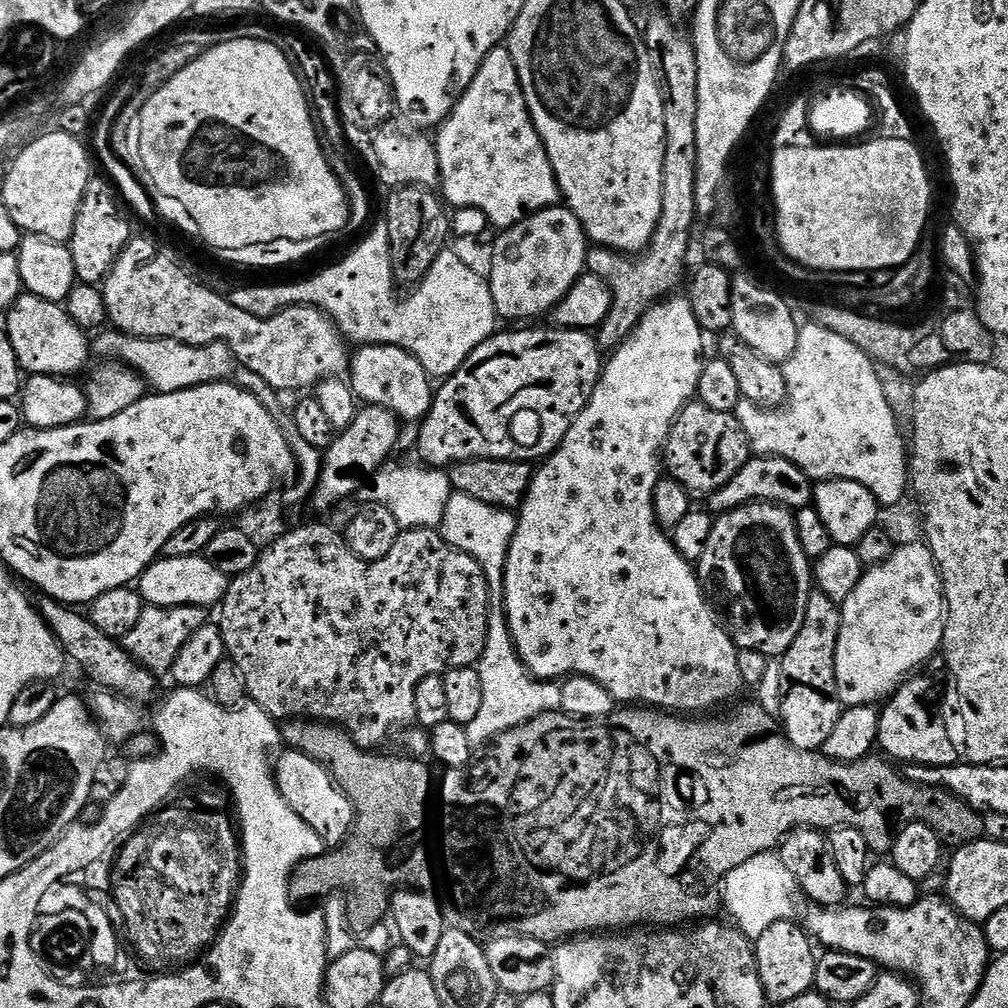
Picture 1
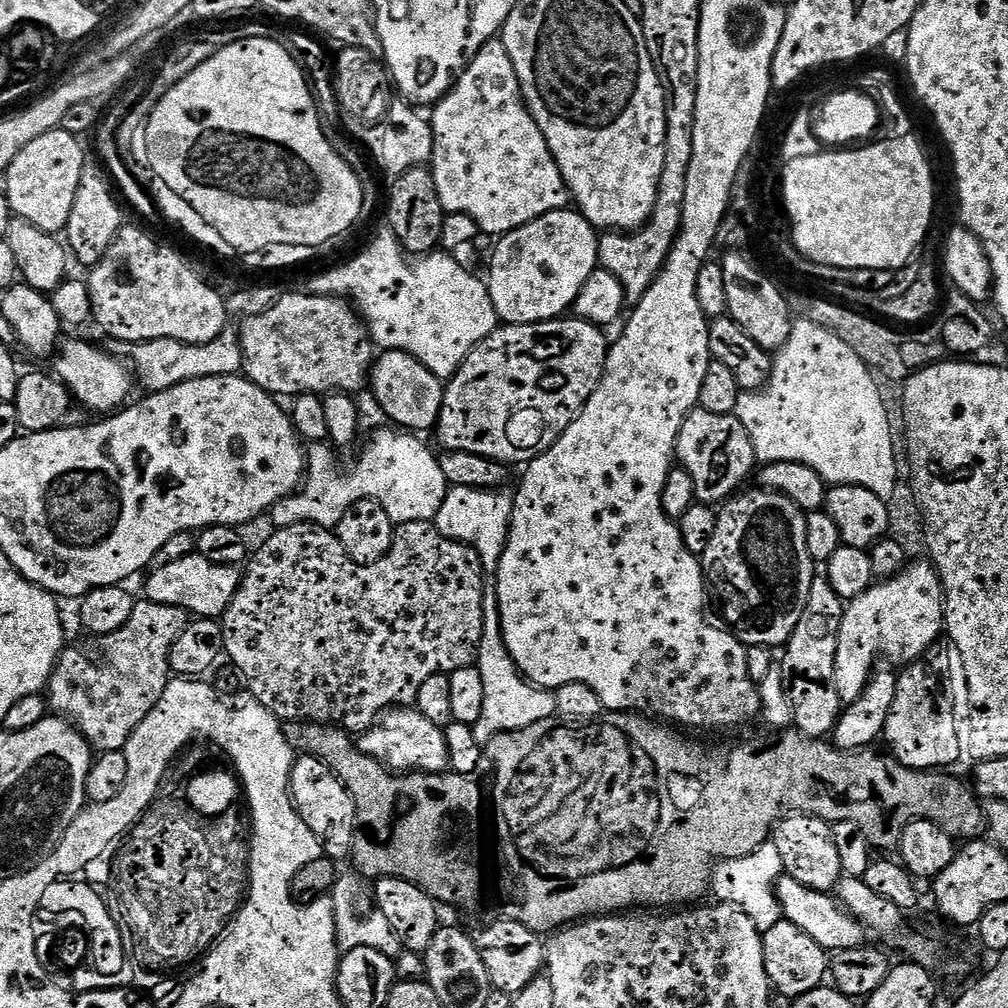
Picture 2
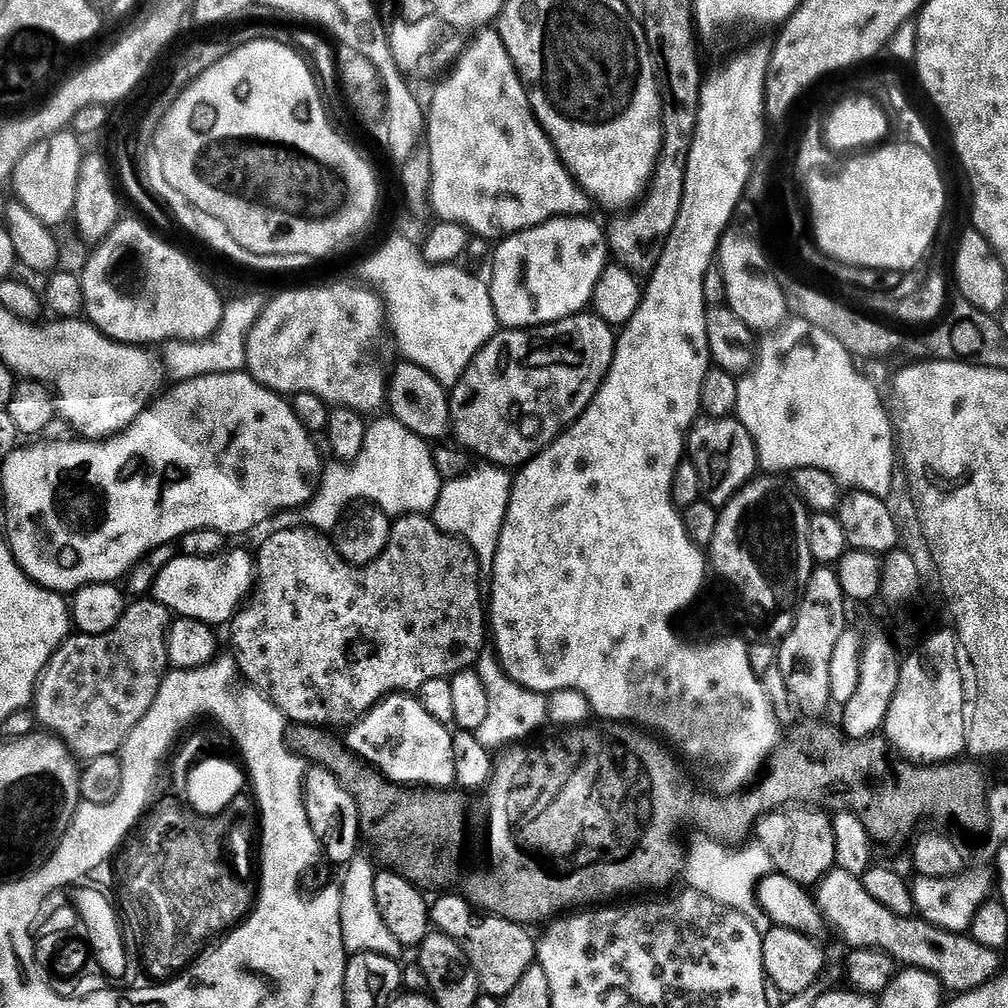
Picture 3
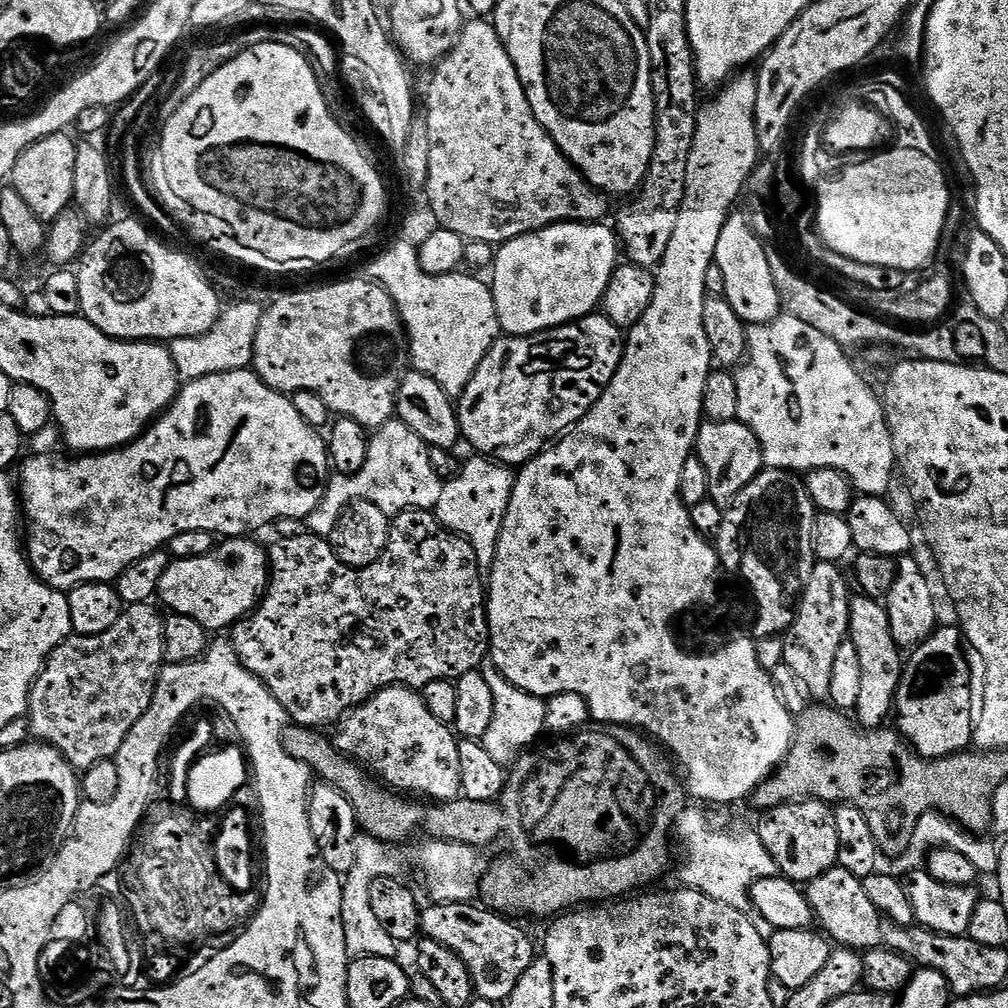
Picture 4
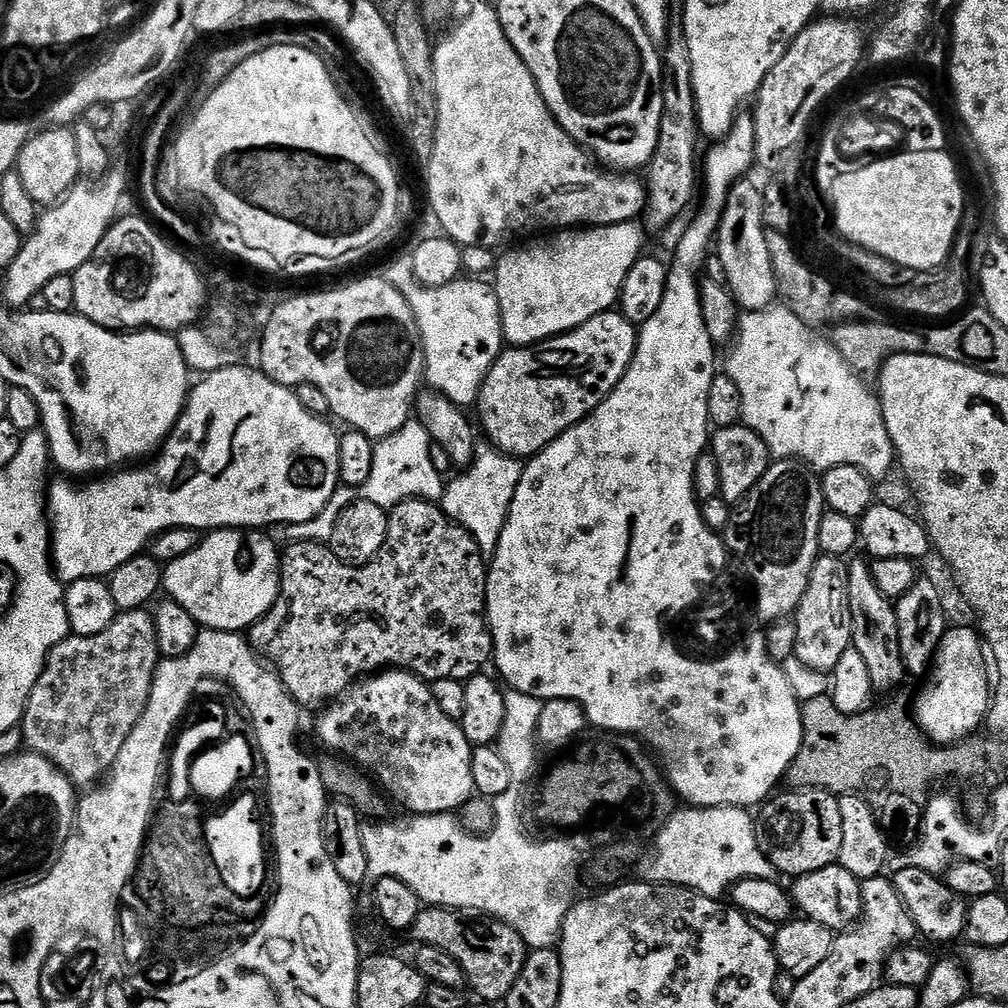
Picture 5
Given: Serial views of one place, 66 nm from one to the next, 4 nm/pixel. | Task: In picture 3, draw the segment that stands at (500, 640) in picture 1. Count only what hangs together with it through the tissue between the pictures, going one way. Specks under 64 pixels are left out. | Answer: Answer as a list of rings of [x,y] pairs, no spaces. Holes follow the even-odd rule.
[[[500,466],[480,467],[484,468],[477,472],[476,469],[469,470],[466,475],[447,481],[441,487],[440,497],[430,513],[430,518],[438,526],[438,530],[470,545],[476,561],[480,563],[481,577],[490,578],[494,574],[498,542],[510,506],[514,476],[511,471]],[[495,651],[481,652],[474,671],[482,678],[482,686],[486,686],[486,699],[490,702],[486,722],[482,722],[482,726],[478,726],[475,732],[482,746],[490,750],[503,750],[517,742],[535,737],[541,731],[539,728],[549,723],[548,696],[543,692],[523,688],[521,684],[514,682],[514,678],[510,678],[508,671],[500,664],[500,658]]]

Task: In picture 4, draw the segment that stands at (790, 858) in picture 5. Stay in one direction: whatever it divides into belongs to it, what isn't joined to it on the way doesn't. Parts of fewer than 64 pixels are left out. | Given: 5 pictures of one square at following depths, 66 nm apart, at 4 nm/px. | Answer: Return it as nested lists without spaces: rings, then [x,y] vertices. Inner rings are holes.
[[[794,800],[791,804],[780,804],[763,813],[760,825],[754,831],[760,835],[762,846],[774,858],[779,875],[789,880],[807,882],[826,874],[837,867],[838,822],[833,805],[820,800]]]

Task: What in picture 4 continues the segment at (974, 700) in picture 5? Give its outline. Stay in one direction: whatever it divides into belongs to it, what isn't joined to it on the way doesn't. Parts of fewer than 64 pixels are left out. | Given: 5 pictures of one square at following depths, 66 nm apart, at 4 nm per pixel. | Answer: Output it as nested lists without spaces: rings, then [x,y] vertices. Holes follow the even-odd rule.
[[[937,627],[926,643],[911,653],[894,705],[895,727],[925,760],[940,760],[965,751],[972,744],[974,704],[968,685],[968,664],[960,653],[962,633],[959,627]]]

